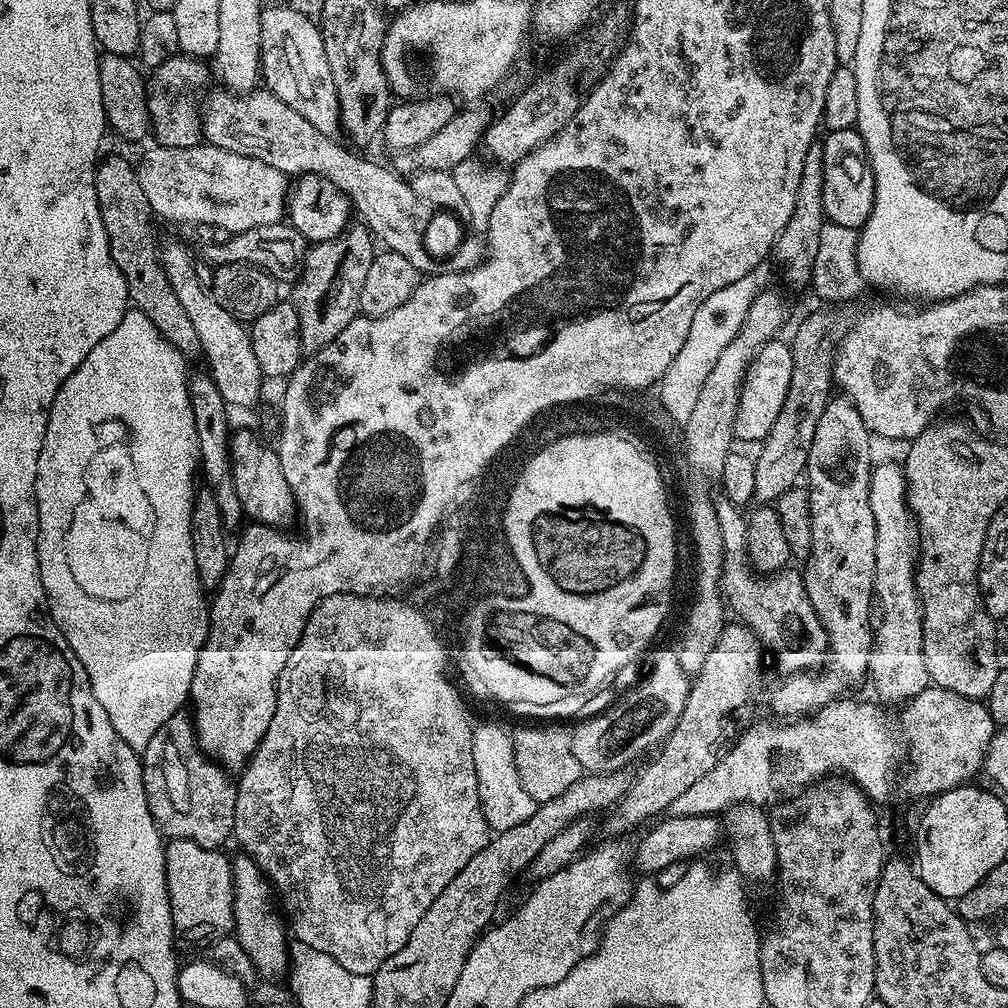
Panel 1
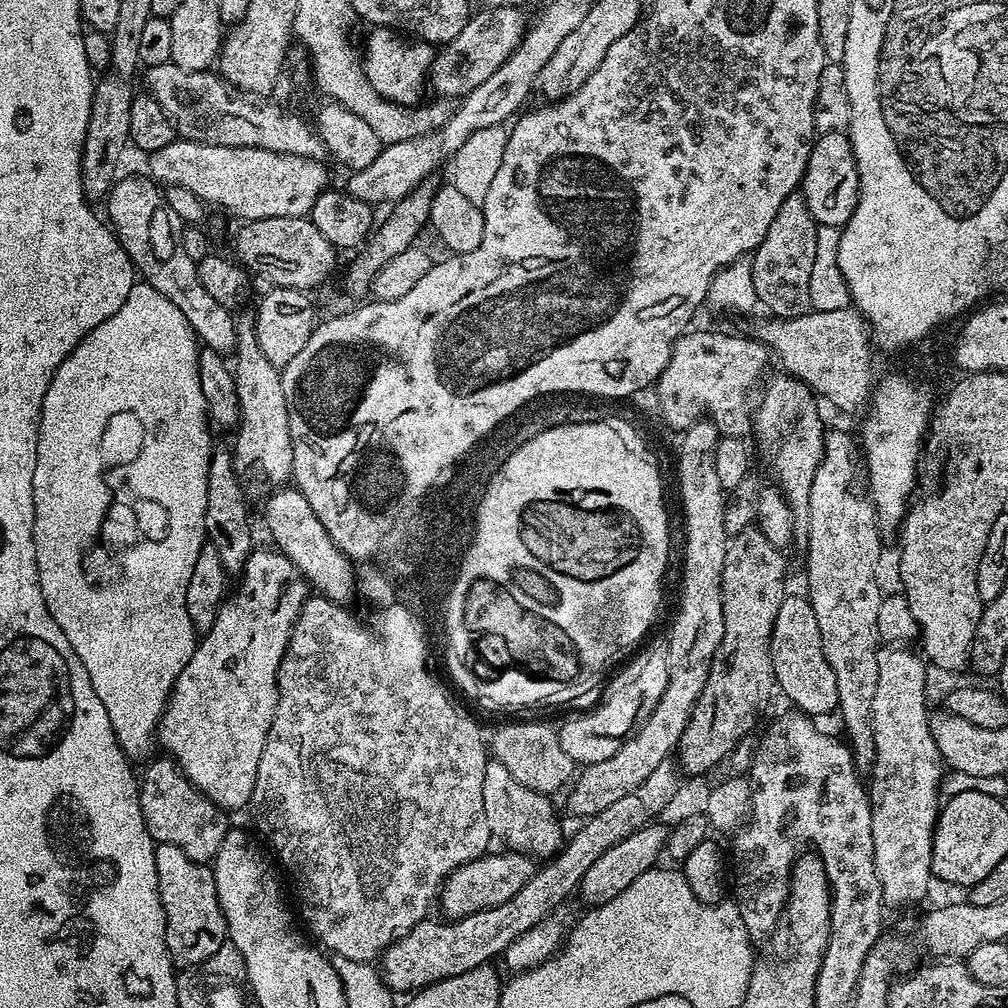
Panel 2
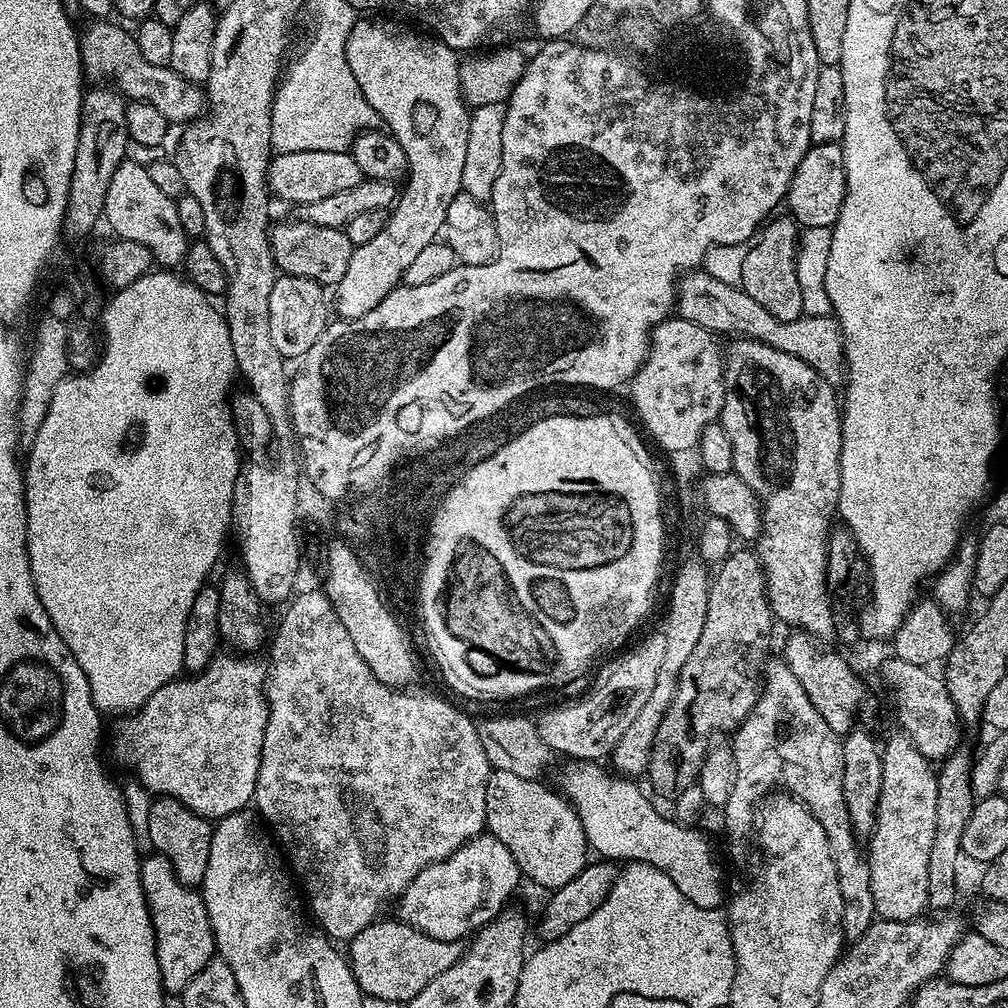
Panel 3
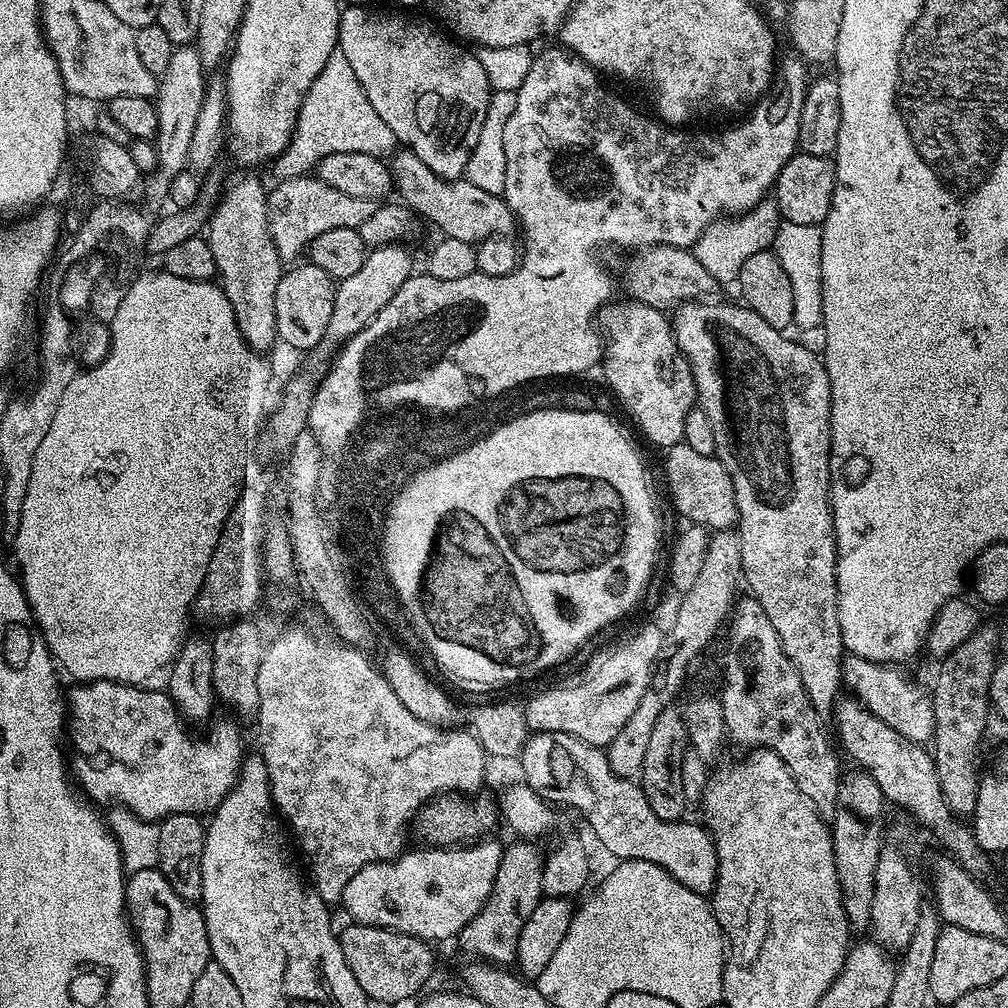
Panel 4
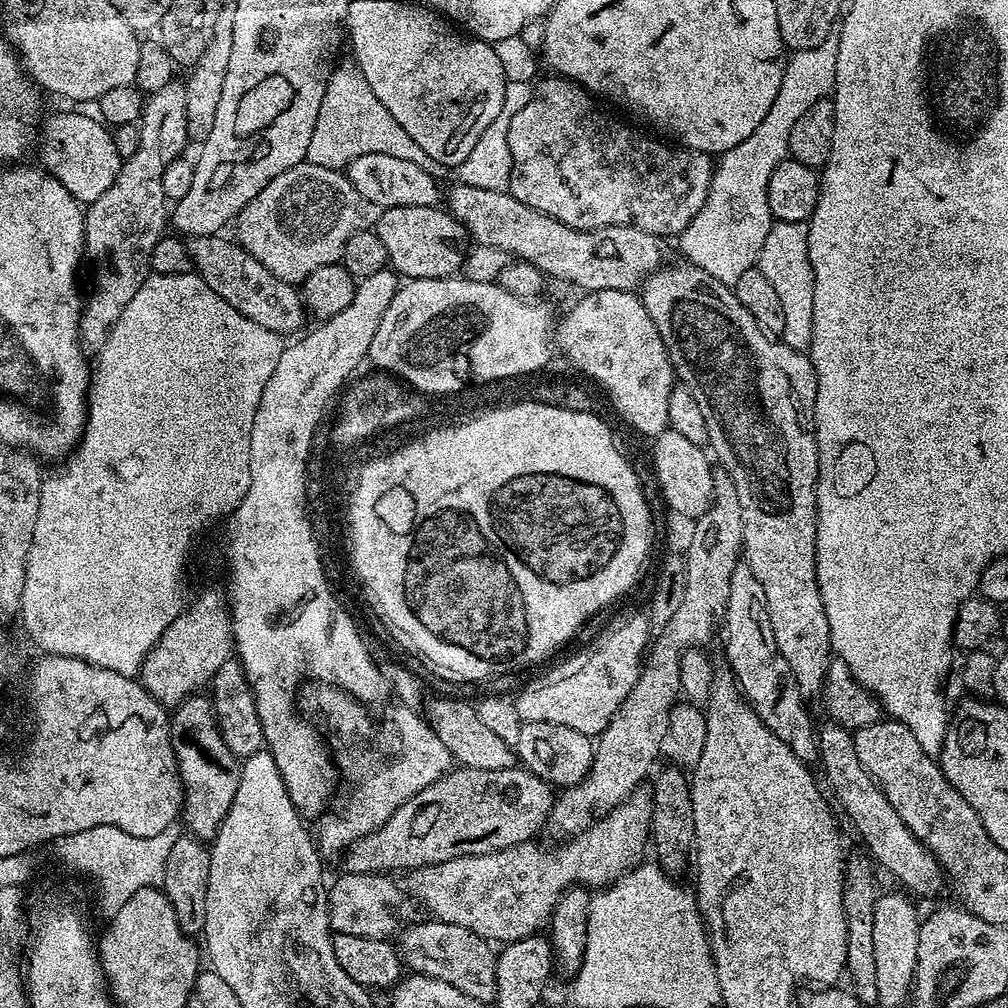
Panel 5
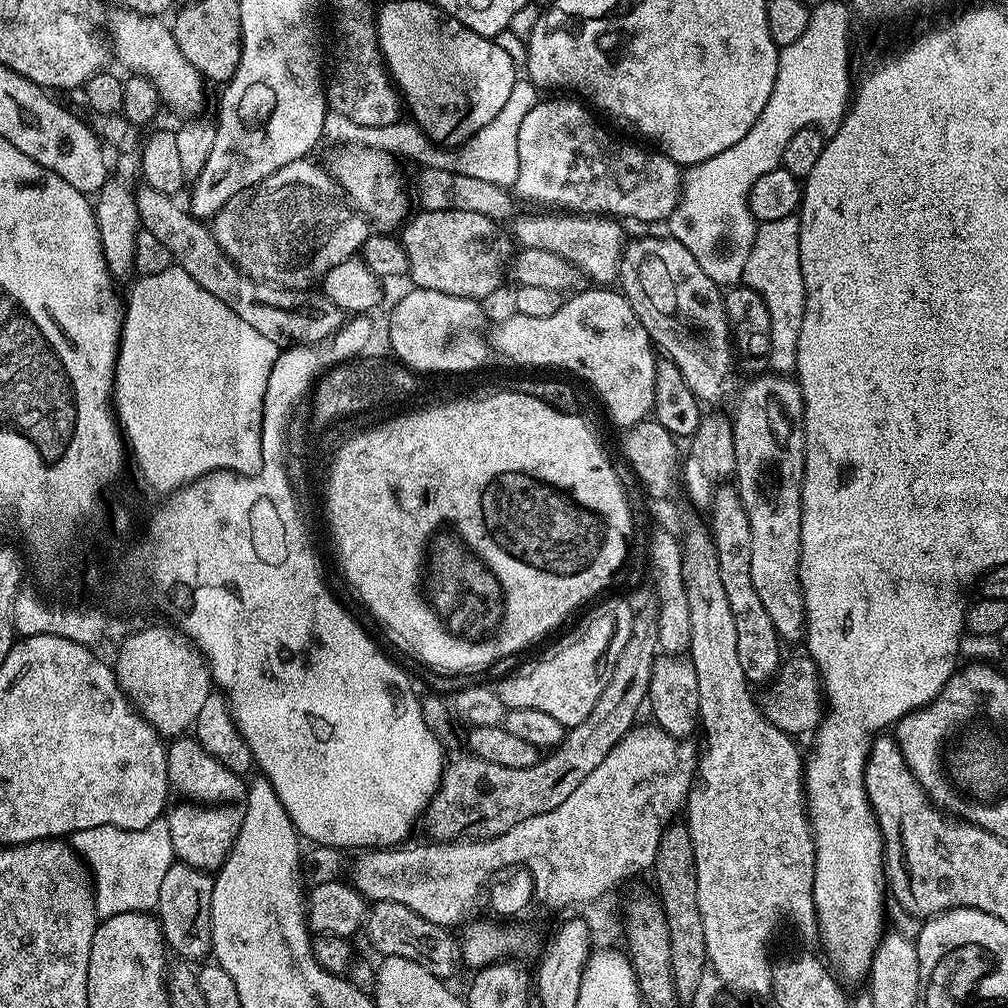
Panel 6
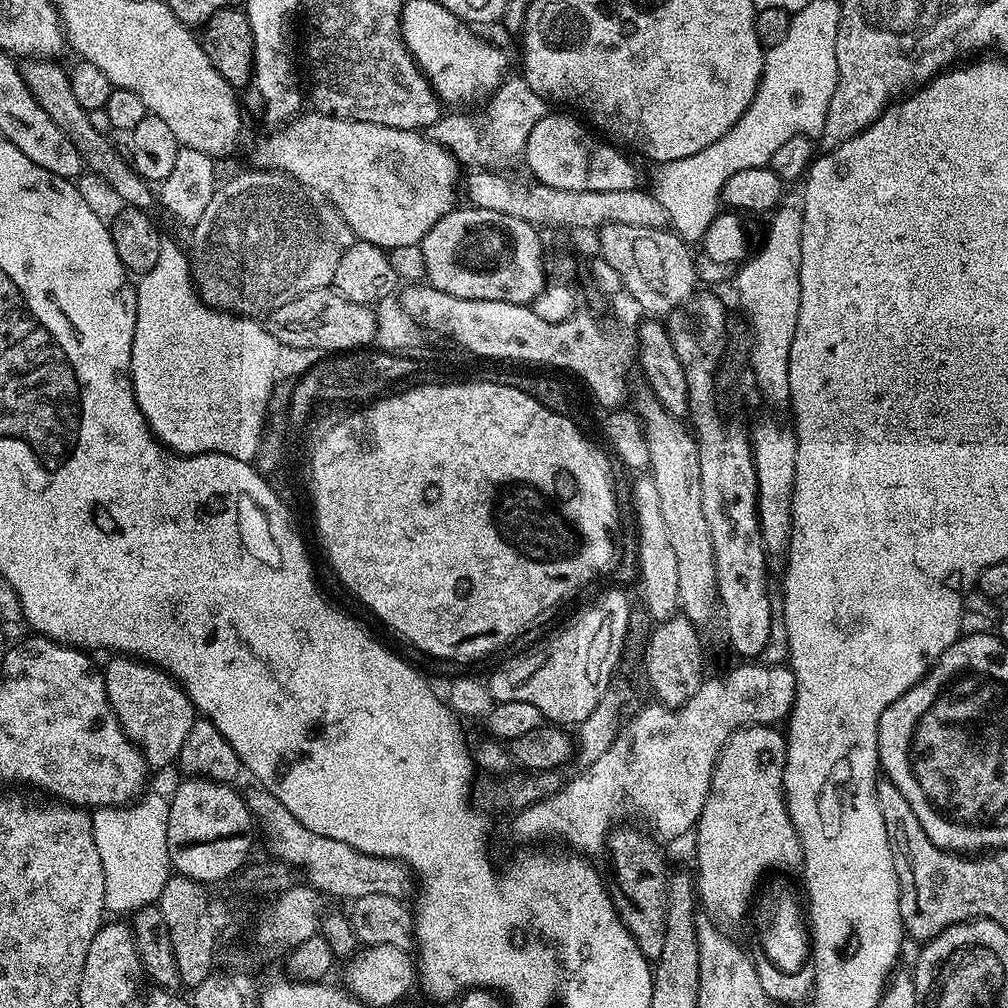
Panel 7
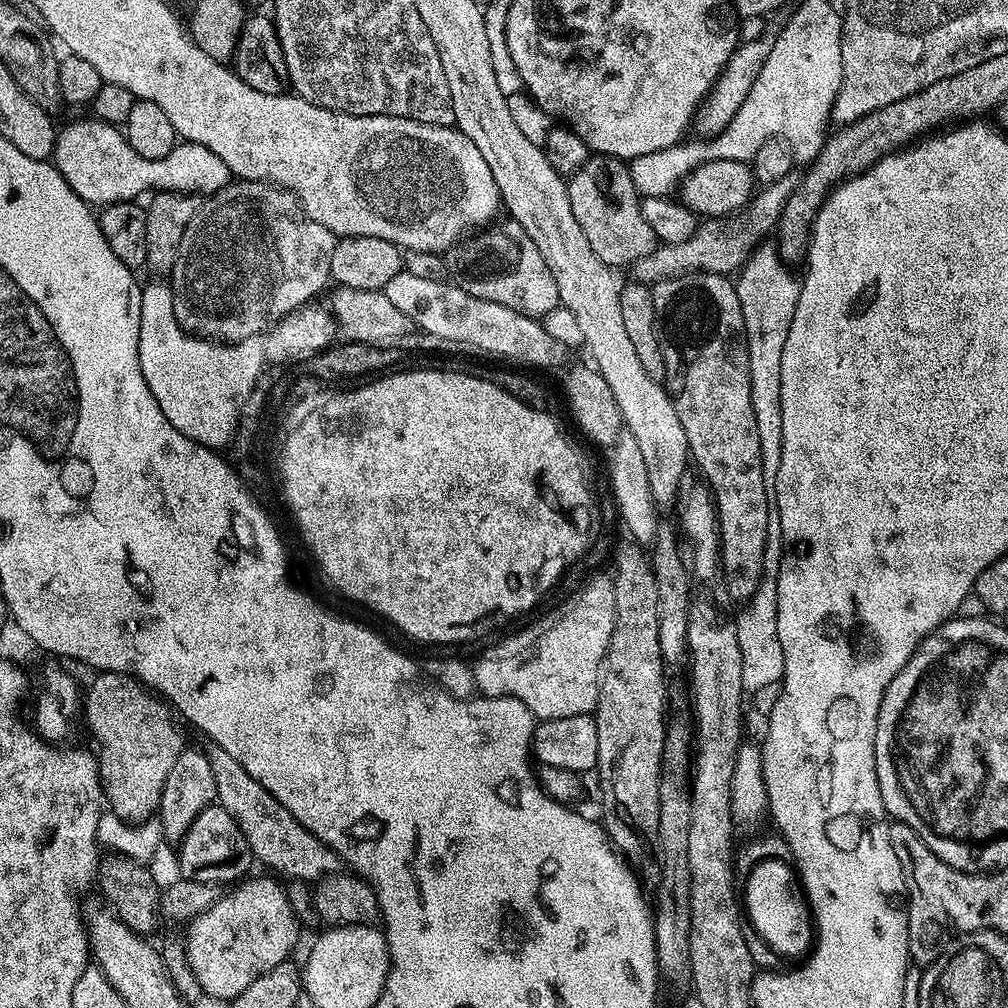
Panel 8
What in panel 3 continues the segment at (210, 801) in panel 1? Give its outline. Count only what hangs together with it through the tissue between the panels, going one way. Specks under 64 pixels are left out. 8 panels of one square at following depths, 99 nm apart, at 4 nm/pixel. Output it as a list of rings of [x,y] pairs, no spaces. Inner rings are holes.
[[[156,796],[150,806],[146,839],[156,847],[153,849],[159,855],[172,863],[182,883],[200,886],[204,883],[206,862],[210,862],[212,829],[213,825],[205,816],[199,816],[182,802],[169,796]]]

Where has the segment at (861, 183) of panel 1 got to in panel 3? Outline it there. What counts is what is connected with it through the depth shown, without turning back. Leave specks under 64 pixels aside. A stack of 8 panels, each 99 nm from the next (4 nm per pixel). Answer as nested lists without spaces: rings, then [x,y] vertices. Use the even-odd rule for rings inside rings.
[[[839,143],[813,144],[807,154],[798,162],[794,178],[788,187],[786,208],[801,229],[822,226],[831,228],[846,198],[846,162],[844,149]]]

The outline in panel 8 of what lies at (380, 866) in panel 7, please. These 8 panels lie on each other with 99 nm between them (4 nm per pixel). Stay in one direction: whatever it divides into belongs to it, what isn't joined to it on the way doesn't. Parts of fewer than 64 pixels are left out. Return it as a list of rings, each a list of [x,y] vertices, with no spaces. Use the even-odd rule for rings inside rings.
[[[209,743],[206,748],[208,761],[214,770],[214,782],[216,783],[215,803],[232,815],[234,822],[242,830],[246,842],[250,846],[253,857],[260,860],[277,877],[289,876],[289,881],[319,882],[333,874],[339,873],[342,868],[342,861],[330,846],[326,846],[270,790],[266,790],[226,750],[222,750],[217,744]]]

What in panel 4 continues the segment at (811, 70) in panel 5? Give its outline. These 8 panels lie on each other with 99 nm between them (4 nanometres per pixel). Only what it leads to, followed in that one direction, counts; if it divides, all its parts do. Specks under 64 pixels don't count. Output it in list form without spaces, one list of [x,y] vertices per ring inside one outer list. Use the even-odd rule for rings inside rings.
[[[765,198],[749,210],[749,212],[737,215],[735,218],[721,218],[715,220],[704,233],[696,239],[694,251],[698,262],[721,285],[739,281],[740,271],[753,254],[767,252],[771,249],[774,238],[778,234],[782,223],[780,209],[776,207],[776,201]]]

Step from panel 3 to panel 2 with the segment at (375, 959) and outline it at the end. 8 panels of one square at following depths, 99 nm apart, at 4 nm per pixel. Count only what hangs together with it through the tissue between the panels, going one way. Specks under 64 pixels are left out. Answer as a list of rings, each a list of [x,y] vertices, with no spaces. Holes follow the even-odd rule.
[[[671,759],[664,760],[662,766],[656,767],[626,798],[618,798],[618,802],[606,806],[598,814],[585,819],[584,824],[572,837],[567,837],[566,843],[561,847],[559,853],[547,861],[545,866],[537,867],[536,872],[502,906],[478,910],[461,920],[443,922],[439,924],[433,918],[425,918],[410,929],[402,938],[398,938],[384,951],[378,960],[378,971],[382,975],[384,984],[393,993],[412,994],[422,988],[429,988],[446,978],[454,978],[458,974],[466,974],[466,970],[474,970],[478,966],[495,961],[509,946],[522,934],[526,934],[534,926],[549,919],[552,912],[568,895],[579,889],[582,878],[610,846],[618,846],[622,838],[630,838],[639,828],[653,823],[656,816],[676,796],[680,788],[681,773],[677,765]]]

